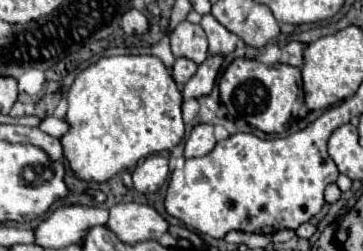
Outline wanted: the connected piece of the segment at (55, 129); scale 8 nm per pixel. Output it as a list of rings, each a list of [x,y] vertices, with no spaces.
[[[51,115],[51,117],[45,117],[41,121],[41,129],[51,135],[51,137],[57,137],[61,139],[67,131],[69,131],[69,123],[63,119],[63,117],[57,117],[57,115]]]

